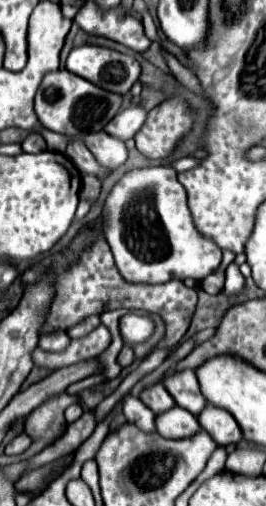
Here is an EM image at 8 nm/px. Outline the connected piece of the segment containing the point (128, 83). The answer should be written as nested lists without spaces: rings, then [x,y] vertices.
[[[93,45],[75,47],[67,57],[67,69],[93,85],[119,95],[129,93],[141,73],[141,67],[133,57]]]

